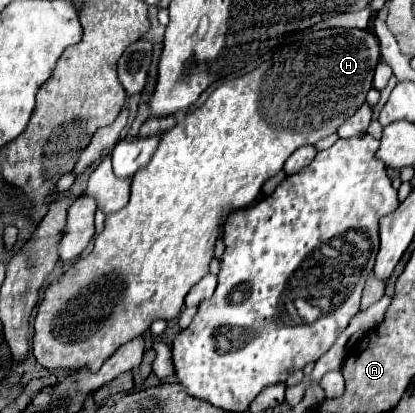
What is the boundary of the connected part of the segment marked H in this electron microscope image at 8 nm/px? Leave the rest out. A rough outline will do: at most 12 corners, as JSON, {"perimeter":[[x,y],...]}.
{"perimeter":[[370,31],[222,83],[162,135],[32,353],[96,373],[210,269],[224,217],[372,87]]}

